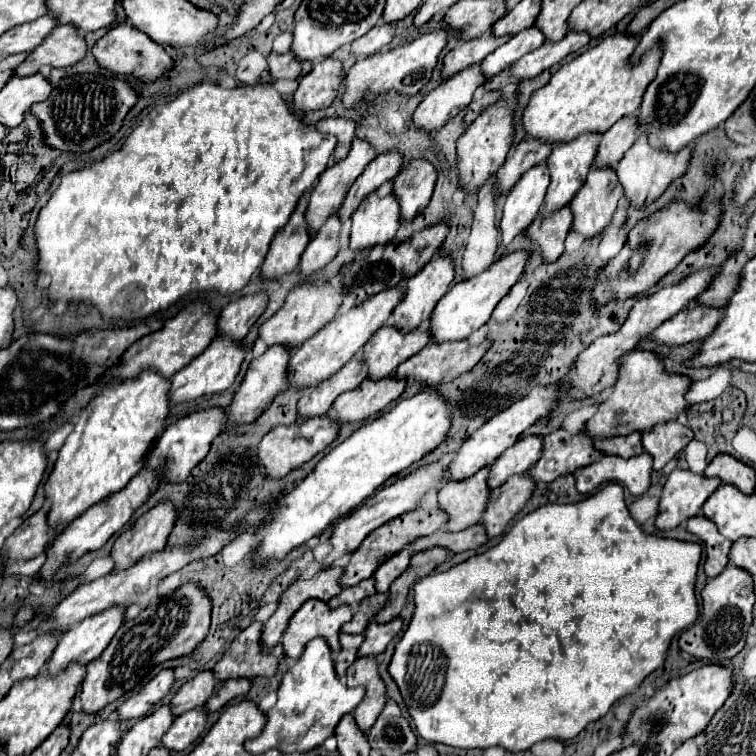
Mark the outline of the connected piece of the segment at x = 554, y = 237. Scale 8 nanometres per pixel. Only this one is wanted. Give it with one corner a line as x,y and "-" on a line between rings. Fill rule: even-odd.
567,204
561,210
537,216
533,224
527,228
527,236
541,246
547,262
557,260
565,252
563,242
571,230
571,222
573,222
573,214

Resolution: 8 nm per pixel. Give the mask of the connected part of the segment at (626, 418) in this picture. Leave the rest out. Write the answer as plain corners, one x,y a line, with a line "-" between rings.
633,350
617,360
619,372
617,382
607,398
601,400
599,410
589,418
583,426
583,432
591,438
611,438
611,436
627,436
631,432
641,432
653,428
655,424
675,420
679,412
685,412
687,402
683,394
687,392
691,380
681,374
669,374
663,368
663,360
653,352

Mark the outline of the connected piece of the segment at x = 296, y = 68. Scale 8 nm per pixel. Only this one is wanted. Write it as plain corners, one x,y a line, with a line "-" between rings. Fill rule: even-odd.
289,50
285,54
275,54
271,52
267,56
267,62
269,62
269,72
271,72
271,78
273,80
279,80
279,78
287,78
287,80
295,80
299,74
301,74
301,62
295,60
297,56

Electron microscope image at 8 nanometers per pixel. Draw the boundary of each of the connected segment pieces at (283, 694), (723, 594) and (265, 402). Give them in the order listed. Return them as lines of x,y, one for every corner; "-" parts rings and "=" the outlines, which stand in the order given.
315,638
305,646
299,660
283,674
277,688
277,704
267,712
263,732
253,740
245,740
243,746
249,754
263,754
271,748
281,754
313,750
333,734
341,716
351,714
359,700
363,700
363,688
347,688
335,676
333,658
327,644
323,644
323,638
=
727,566
719,576
705,584
701,598
703,604
699,622
681,632
679,650
691,654
697,660
711,660
713,664
737,656
743,650
751,628
751,612
755,604
751,576
747,576
747,572
741,568
=
275,344
269,346
267,352
259,358
255,358
249,364
249,370
245,374
245,380
241,382
239,390
235,392
233,404
229,408
225,408
231,424
235,424
235,420
243,420
243,424
249,424
251,420
257,420
263,410
267,410
267,406
273,402
273,398
289,388
287,382
287,366
289,366
289,356
291,356
291,348
285,344

